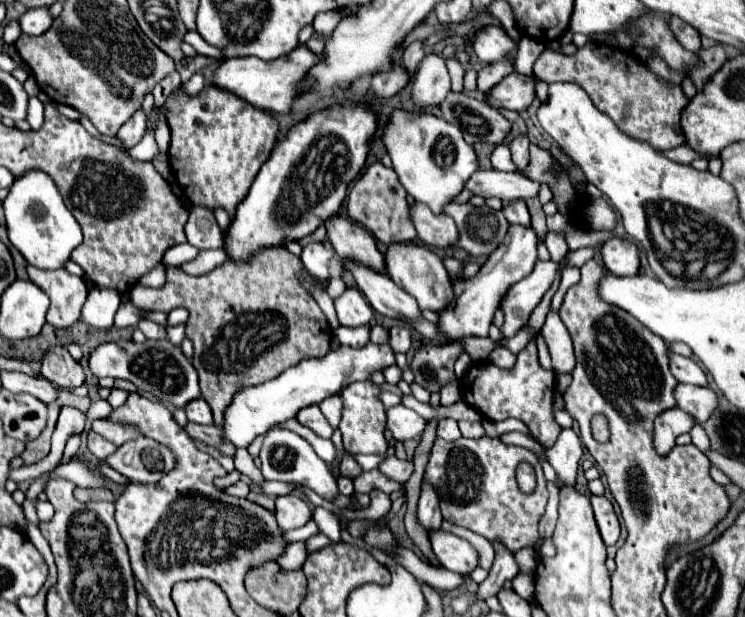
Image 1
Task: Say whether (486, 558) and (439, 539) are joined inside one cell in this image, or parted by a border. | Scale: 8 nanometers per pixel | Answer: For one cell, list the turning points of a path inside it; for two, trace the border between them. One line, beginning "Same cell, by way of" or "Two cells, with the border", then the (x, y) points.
Two cells, with the border (441, 526), (442, 529), (454, 532), (456, 535), (459, 535), (463, 539), (466, 539), (477, 550), (477, 553), (479, 554), (478, 566)

